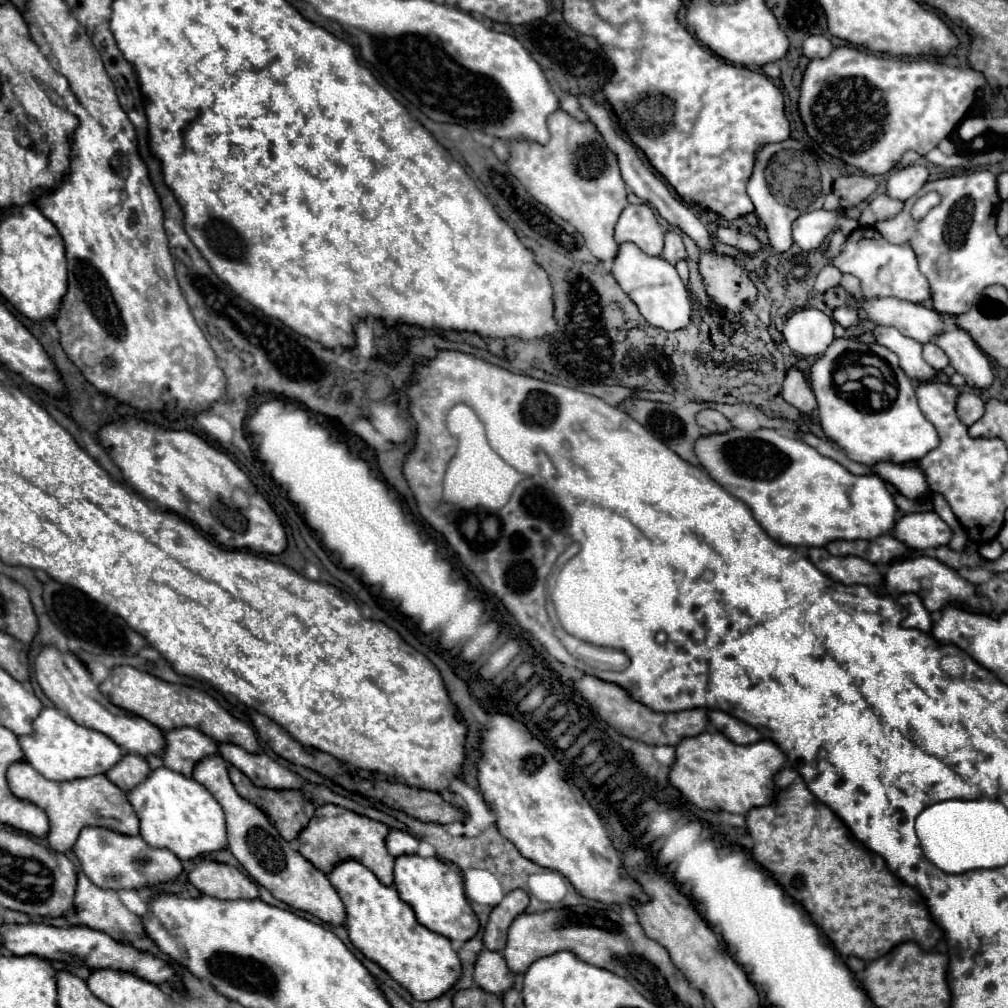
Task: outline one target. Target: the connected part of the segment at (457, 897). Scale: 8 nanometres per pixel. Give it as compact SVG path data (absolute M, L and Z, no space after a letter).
M389 832L387 836L387 848L391 852L391 856L395 856L395 888L401 896L403 902L407 902L413 912L415 918L429 928L431 932L437 932L449 940L459 940L459 942L467 942L471 940L477 930L479 924L473 922L471 928L463 928L459 926L455 920L459 914L467 912L467 914L475 914L473 908L469 906L465 892L463 892L463 880L457 872L453 872L447 864L443 864L437 858L421 858L421 856L411 856L417 854L419 850L419 840L407 832Z

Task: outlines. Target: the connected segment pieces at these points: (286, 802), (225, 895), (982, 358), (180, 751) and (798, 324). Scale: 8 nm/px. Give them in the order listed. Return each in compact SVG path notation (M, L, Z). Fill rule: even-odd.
M229 766L229 776L239 796L243 796L249 802L257 802L257 806L267 812L267 816L271 818L271 822L275 824L275 828L287 842L295 840L301 834L301 830L309 824L309 820L313 818L315 806L301 792L259 790L251 784L251 780L241 770L233 766ZM277 818L283 818L283 820L277 820Z
M203 860L191 874L189 882L203 894L219 900L255 900L257 884L239 868Z
M959 328L941 334L935 344L949 356L951 366L965 378L969 388L989 388L993 384L993 370L987 356L977 348L967 332Z
M177 728L173 732L165 732L165 738L165 766L189 778L193 776L193 770L201 760L219 754L217 742L195 728Z
M799 308L791 312L781 332L787 346L801 356L819 356L835 338L831 318L817 308Z

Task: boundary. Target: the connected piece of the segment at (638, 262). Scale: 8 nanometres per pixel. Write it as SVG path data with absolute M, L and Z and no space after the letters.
M627 242L627 244L619 246L611 272L613 272L615 280L619 282L619 286L623 288L623 292L637 304L641 316L651 326L667 330L667 332L675 332L675 330L689 326L691 302L689 302L689 296L687 296L687 290L685 290L681 278L677 276L675 266L671 266L669 262L665 262L661 258L645 256L635 244Z

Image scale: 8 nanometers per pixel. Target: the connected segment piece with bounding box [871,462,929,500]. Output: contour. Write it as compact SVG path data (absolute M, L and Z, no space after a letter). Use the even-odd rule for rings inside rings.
M877 462L871 470L885 482L891 482L903 496L907 498L921 498L929 496L929 488L925 484L925 476L921 476L919 468L907 468L893 462Z

